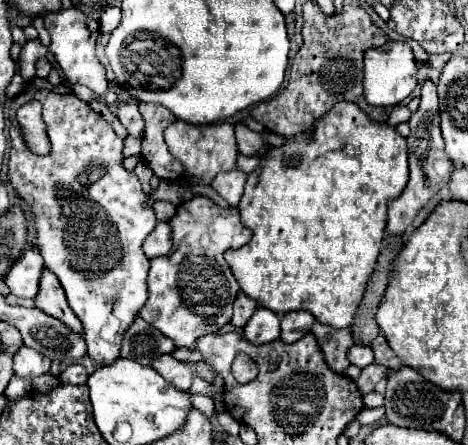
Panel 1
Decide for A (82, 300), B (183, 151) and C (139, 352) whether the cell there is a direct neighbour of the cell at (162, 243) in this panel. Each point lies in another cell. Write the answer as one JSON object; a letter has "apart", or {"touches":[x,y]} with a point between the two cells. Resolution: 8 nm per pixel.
{"A":{"touches":[144,239]},"B":"apart","C":"apart"}

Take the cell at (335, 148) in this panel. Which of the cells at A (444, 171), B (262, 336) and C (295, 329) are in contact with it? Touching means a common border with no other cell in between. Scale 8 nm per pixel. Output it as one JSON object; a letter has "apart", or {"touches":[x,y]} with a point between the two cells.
{"A":{"touches":[403,188]},"B":{"touches":[269,309]},"C":{"touches":[302,309]}}

